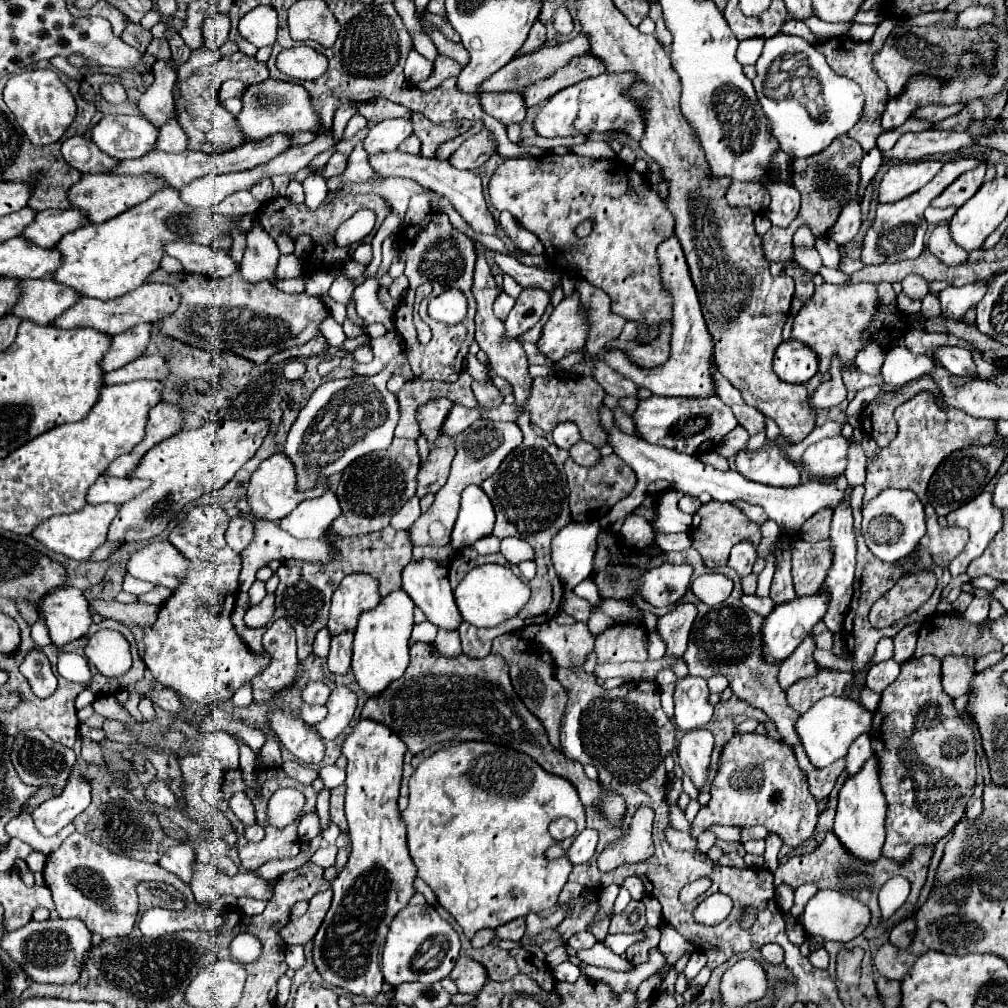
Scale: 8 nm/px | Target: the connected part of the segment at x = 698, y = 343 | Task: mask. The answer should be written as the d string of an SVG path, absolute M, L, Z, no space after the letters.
M676 236L668 238L668 242L662 242L658 248L658 260L662 264L662 280L668 292L672 292L674 298L674 320L672 320L672 334L670 342L670 358L656 368L636 368L624 352L602 352L604 360L616 368L622 376L628 376L632 382L636 382L642 388L648 388L652 394L660 396L684 396L684 398L696 398L696 396L716 396L716 384L712 380L712 358L714 358L714 344L708 336L706 322L700 312L700 302L694 290L694 284L688 276L688 266L680 248L680 242Z

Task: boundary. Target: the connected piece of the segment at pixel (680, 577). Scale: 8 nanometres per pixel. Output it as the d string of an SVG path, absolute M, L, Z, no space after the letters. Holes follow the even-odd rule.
M656 566L636 580L634 594L638 594L642 600L650 602L656 608L676 604L684 596L692 572L692 566ZM668 586L672 588L672 592L668 592Z

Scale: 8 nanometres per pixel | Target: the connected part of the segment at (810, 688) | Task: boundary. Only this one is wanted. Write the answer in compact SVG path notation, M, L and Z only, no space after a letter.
M818 664L818 672L810 678L798 680L786 690L788 704L796 712L806 712L816 700L824 696L846 696L846 686L852 684L850 672L840 672L834 668L826 668Z

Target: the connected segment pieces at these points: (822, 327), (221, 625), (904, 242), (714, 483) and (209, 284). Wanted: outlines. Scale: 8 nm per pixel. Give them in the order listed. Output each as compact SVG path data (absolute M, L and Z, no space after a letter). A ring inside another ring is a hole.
M822 284L814 290L812 298L804 304L800 314L794 318L792 338L804 342L808 348L820 356L820 374L826 374L830 370L830 362L834 356L840 358L840 372L842 380L848 390L860 392L868 386L880 386L884 392L898 390L900 386L886 384L882 376L868 376L858 368L848 370L854 364L856 354L868 346L870 342L878 342L882 348L892 348L894 342L904 336L904 332L910 328L908 316L900 314L896 310L890 310L878 300L874 284L854 284L854 286L834 286L834 284Z
M194 506L186 514L184 522L170 532L168 540L178 548L182 556L190 560L188 576L184 578L184 584L162 604L156 624L144 630L146 634L144 662L150 668L154 680L166 688L176 690L180 696L200 704L218 704L232 698L232 694L244 682L250 682L258 672L264 670L264 666L268 666L268 654L256 658L256 654L236 636L236 630L232 630L230 614L236 604L238 572L240 572L242 556L236 554L224 540L228 524L230 518L220 506Z
M974 158L946 162L942 170L924 188L920 188L920 192L914 192L912 196L906 196L904 200L898 200L896 204L878 204L874 222L868 228L862 242L860 260L866 266L870 266L870 264L884 264L884 262L900 262L900 260L910 260L910 258L914 260L916 256L920 256L924 252L924 236L928 230L928 224L924 220L924 210L940 192L944 192L948 184L952 184L960 174L976 168L978 164L982 164L982 160L974 160Z
M604 426L604 432L608 436L608 444L614 448L614 454L618 454L630 468L634 468L634 472L638 476L638 484L628 498L624 498L616 506L612 506L610 512L600 520L602 528L610 528L618 518L628 516L646 498L646 484L656 482L656 480L670 482L672 488L684 492L685 495L699 497L700 494L708 492L714 500L720 500L720 502L744 500L750 504L758 504L766 510L768 518L776 520L780 530L786 534L798 532L802 522L806 522L812 514L816 514L822 508L836 508L844 498L842 496L844 490L838 490L836 484L806 482L806 484L800 484L800 488L792 488L792 490L790 488L772 488L772 486L764 486L764 484L756 484L734 470L726 470L726 472L716 470L716 468L701 462L696 456L678 453L675 450L664 448L664 446L644 444L644 440L636 440L636 436L628 436L628 434L620 432L618 428ZM688 458L690 458L690 464L688 464Z
M234 226L232 238L236 244L234 258L238 264L238 272L234 272L230 278L210 278L188 272L170 274L164 272L162 268L154 270L148 276L146 282L170 284L172 288L176 288L180 296L178 308L172 314L158 320L160 334L208 352L226 350L254 364L264 364L272 354L292 346L300 346L312 340L312 336L318 336L320 322L330 316L324 304L308 294L280 292L266 280L262 282L244 280L240 276L240 262L246 250L246 234L238 226Z

